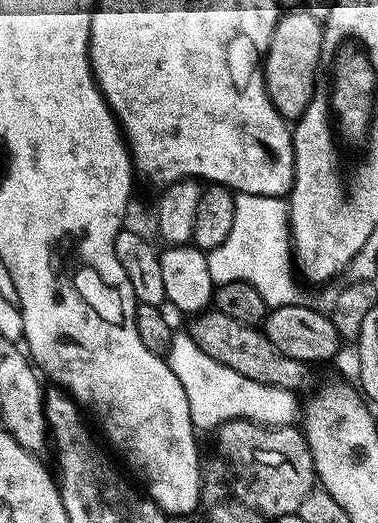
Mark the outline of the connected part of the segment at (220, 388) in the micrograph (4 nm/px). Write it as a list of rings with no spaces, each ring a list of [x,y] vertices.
[[[186,331],[173,334],[171,347],[166,354],[168,366],[178,376],[182,389],[190,403],[190,417],[197,430],[215,430],[225,421],[243,420],[276,428],[278,426],[292,427],[300,419],[301,402],[293,390],[270,387],[269,384],[255,382],[238,371],[233,371],[218,360],[210,358],[202,351]]]

